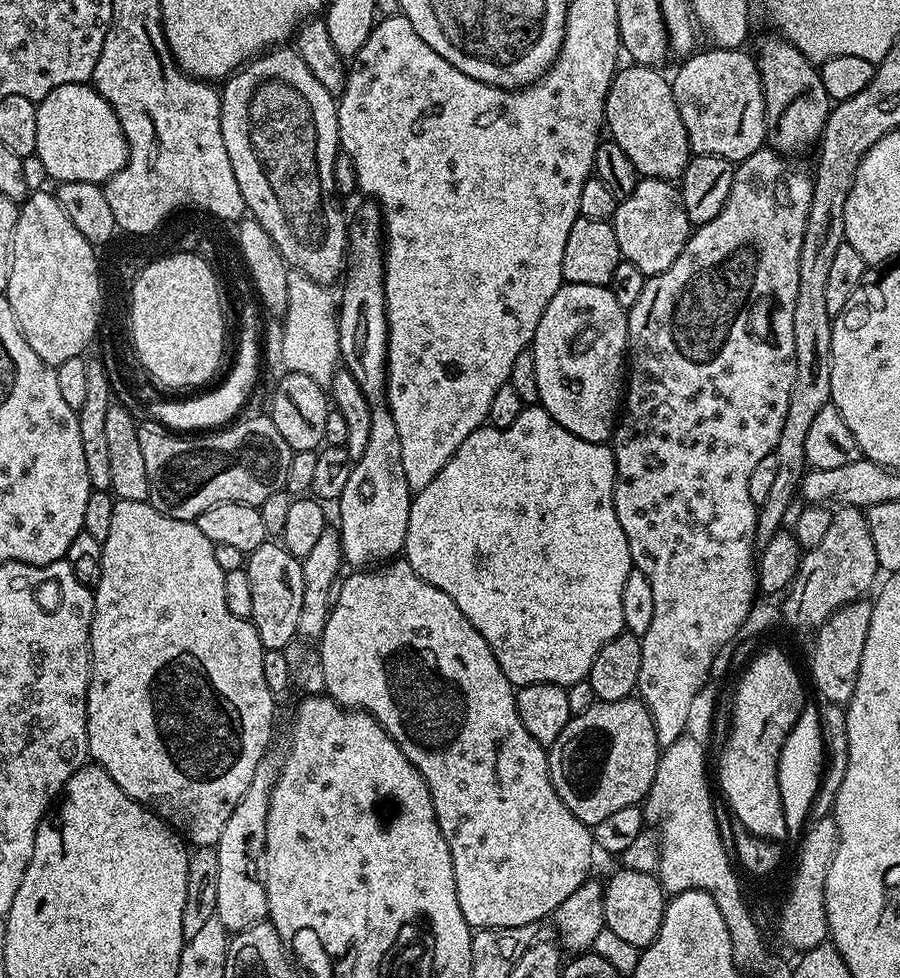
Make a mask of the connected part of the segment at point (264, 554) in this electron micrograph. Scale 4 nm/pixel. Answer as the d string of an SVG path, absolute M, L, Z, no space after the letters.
M265 542L258 550L247 553L246 567L250 578L250 617L265 650L287 649L298 636L298 617L302 611L302 560L284 549L283 543Z

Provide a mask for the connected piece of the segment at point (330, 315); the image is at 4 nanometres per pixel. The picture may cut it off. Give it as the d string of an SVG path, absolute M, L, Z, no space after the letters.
M299 274L289 275L288 278L288 305L292 308L290 312L290 332L294 332L294 372L297 370L304 370L304 374L310 378L314 378L314 382L328 386L332 383L333 374L338 371L338 365L341 363L340 358L340 321L338 319L338 300L335 295L331 296L329 289L325 285L314 282L309 276L302 276L302 282L300 282Z

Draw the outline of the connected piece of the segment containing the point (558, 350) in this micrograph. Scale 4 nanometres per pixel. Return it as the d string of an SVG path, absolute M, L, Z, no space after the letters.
M563 283L550 298L550 306L538 322L538 330L530 345L534 354L534 370L538 373L539 407L544 408L570 434L586 442L608 444L616 431L622 393L626 388L626 353L628 351L628 313L618 306L618 298L607 286Z

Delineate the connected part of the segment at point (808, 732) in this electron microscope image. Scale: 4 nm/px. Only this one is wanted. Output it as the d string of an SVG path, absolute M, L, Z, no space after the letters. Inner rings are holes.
M812 702L805 703L798 722L791 728L790 734L779 755L778 786L782 799L783 818L786 820L787 839L797 841L811 815L813 800L820 788L820 778L826 763L824 739L822 738L821 716L819 705Z

